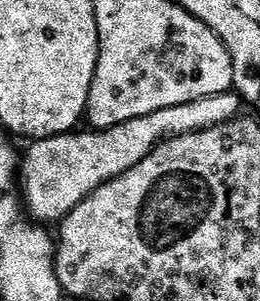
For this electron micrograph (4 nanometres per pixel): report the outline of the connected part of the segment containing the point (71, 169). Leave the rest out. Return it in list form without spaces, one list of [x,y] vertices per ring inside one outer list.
[[[236,91],[215,94],[211,98],[199,98],[195,102],[187,102],[183,106],[171,106],[167,110],[155,110],[155,114],[147,114],[139,118],[131,118],[119,126],[111,126],[100,130],[74,130],[64,132],[62,136],[48,136],[42,140],[32,141],[29,149],[23,152],[19,160],[19,188],[23,193],[23,204],[28,215],[34,221],[45,226],[53,226],[65,219],[83,198],[90,196],[99,186],[119,178],[119,174],[127,174],[131,166],[137,166],[147,158],[155,146],[159,146],[170,136],[182,136],[199,130],[207,130],[211,126],[219,126],[228,120],[236,120],[242,115],[243,101]]]

